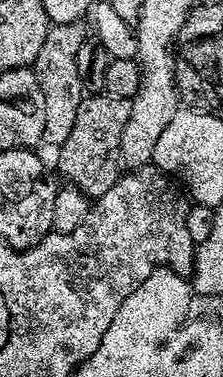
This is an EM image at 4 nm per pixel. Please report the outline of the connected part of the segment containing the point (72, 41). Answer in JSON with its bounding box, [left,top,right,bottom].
[32,21,88,148]

